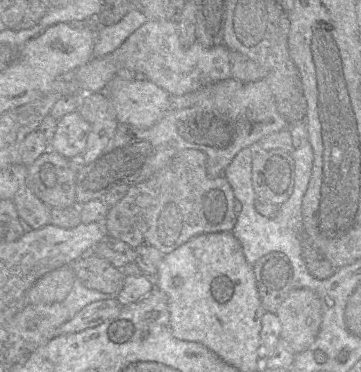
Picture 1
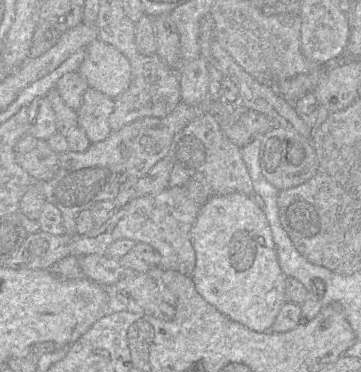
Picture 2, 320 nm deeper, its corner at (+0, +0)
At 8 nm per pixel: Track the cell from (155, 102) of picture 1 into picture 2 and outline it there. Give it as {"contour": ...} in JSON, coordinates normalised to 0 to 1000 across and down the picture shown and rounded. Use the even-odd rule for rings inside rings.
{"contour":[[[274,102],[235,129],[235,153],[213,194],[249,237],[307,266],[349,245],[363,215],[363,180],[349,153]]]}

